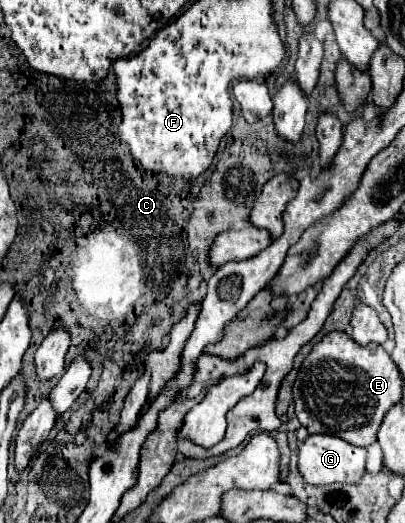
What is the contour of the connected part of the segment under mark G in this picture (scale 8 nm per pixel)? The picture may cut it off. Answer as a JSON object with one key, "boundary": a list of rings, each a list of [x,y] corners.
{"boundary":[[[309,435],[307,441],[299,447],[299,471],[305,481],[311,485],[329,485],[329,483],[355,483],[365,475],[367,451],[361,447],[353,447],[347,441],[335,435]]]}

